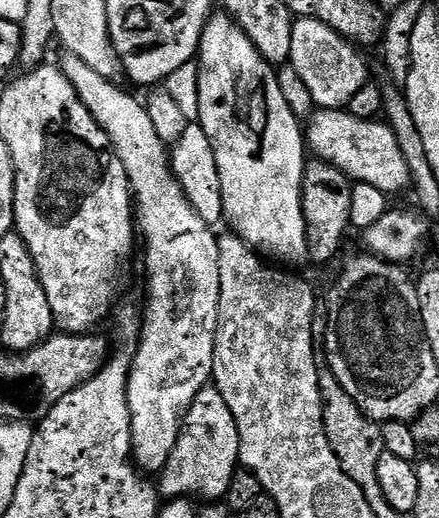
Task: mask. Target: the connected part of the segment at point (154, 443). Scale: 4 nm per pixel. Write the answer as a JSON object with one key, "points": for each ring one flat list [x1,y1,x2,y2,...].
{"points":[[71,53,63,54,61,69,63,74,71,81,73,88,77,88,79,99,87,108,93,117,97,120,99,129,105,131,109,140,115,146,117,156,121,164,125,164,127,179,131,182,131,192,133,195,134,205,137,207,137,226,141,231,141,238,147,241,147,307,141,310,141,329,139,331,139,347,135,350,135,356,131,360,131,368,127,371,127,399,129,400,129,416,131,417,131,456,140,471,148,472,152,475,158,475,165,468,169,456,173,456,173,448,179,439,179,433,183,427,183,415,193,400,197,392,201,392,211,381,213,372,213,348,215,347,215,333,219,323,219,305,221,304,221,260,219,259,219,240,212,223,207,222,199,215,196,206,187,199,187,194,183,190,183,184,175,177,175,171,171,168,171,156,169,153,168,143,164,142,161,136,157,136,156,130,153,129,153,120,149,120,149,112,142,101,139,102,127,90,122,90,118,81,101,76,101,72,95,72,81,60,81,56,75,56]]}

